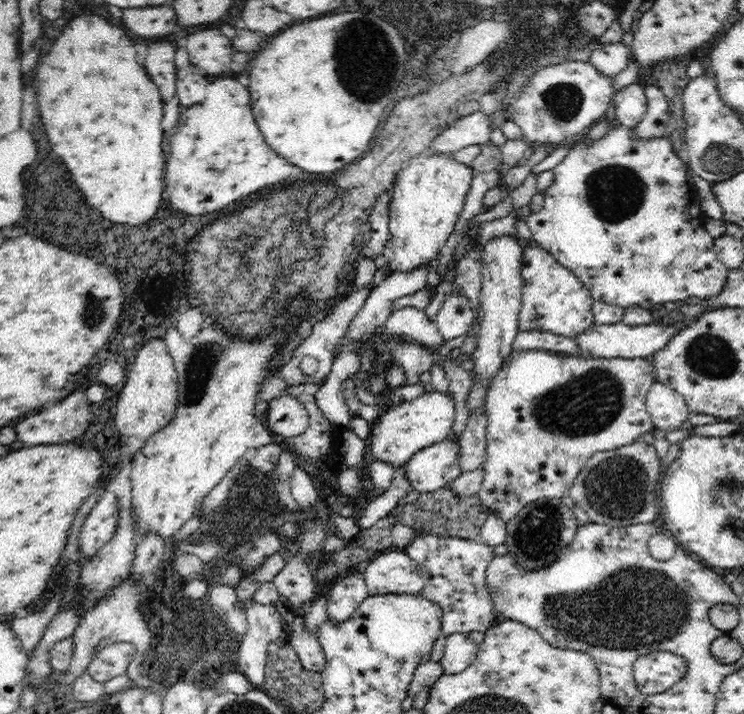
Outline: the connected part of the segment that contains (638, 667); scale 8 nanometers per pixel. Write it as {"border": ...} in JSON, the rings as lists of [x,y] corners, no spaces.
{"border":[[[665,650],[640,655],[633,664],[637,687],[644,694],[667,692],[686,676],[686,670],[688,663],[682,655]]]}

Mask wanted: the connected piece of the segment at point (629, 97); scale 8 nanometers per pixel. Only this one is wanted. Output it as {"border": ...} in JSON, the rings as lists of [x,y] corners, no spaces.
{"border":[[[636,84],[615,94],[616,120],[619,125],[636,128],[647,112],[645,89]]]}

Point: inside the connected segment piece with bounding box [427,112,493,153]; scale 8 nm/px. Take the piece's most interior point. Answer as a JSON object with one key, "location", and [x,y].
{"location":[474,129]}

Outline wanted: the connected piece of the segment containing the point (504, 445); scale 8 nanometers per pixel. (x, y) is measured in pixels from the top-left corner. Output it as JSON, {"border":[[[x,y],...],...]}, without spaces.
{"border":[[[526,349],[513,350],[510,356],[506,358],[502,368],[498,370],[498,374],[492,380],[492,386],[486,394],[486,452],[487,457],[483,462],[481,487],[477,492],[477,502],[481,506],[481,510],[485,512],[485,516],[497,516],[501,518],[504,524],[508,524],[510,520],[516,518],[516,514],[520,514],[520,510],[528,504],[532,504],[540,499],[562,499],[568,495],[574,480],[584,465],[590,460],[590,457],[597,452],[611,451],[623,446],[635,443],[640,440],[644,433],[650,433],[655,430],[652,417],[648,414],[645,407],[645,396],[650,390],[652,383],[656,380],[653,373],[650,359],[586,359],[578,357],[570,357],[568,354],[547,351],[542,349]]]}

